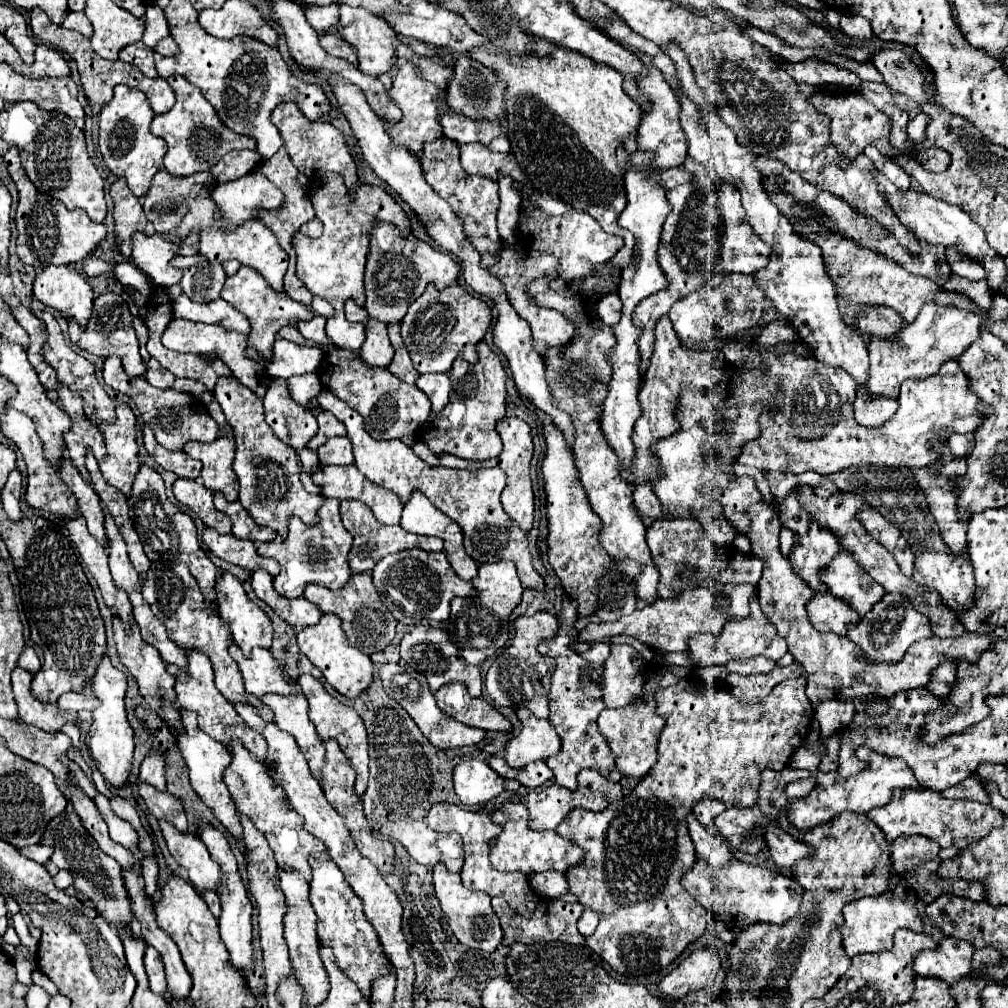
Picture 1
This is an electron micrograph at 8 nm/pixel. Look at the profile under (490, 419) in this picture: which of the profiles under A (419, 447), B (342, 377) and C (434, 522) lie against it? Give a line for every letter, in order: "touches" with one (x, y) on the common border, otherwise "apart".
A: touches (428, 447)
B: touches (423, 423)
C: apart

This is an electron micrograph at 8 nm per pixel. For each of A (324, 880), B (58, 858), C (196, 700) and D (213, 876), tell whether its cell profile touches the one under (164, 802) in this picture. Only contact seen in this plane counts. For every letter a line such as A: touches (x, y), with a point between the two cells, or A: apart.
A: apart
B: apart
C: apart
D: touches (174, 826)

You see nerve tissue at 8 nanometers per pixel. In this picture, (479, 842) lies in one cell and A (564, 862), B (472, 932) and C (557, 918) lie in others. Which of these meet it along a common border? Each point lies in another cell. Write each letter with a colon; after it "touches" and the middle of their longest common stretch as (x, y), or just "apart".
A: touches (491, 845)
B: touches (472, 889)
C: touches (513, 909)

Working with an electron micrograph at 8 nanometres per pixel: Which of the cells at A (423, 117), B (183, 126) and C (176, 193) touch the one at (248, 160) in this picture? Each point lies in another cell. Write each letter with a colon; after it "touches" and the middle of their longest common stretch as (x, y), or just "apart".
A: apart
B: touches (228, 152)
C: touches (213, 177)

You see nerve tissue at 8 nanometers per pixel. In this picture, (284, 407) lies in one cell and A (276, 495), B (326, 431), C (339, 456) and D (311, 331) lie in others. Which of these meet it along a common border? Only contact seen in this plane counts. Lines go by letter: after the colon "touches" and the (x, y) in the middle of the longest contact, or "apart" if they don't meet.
A: touches (279, 437)
B: touches (313, 437)
C: touches (318, 458)
D: apart

